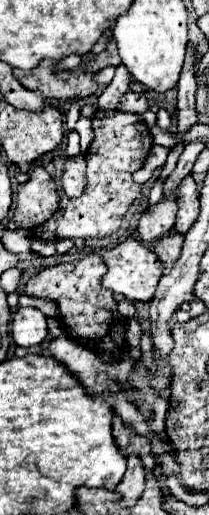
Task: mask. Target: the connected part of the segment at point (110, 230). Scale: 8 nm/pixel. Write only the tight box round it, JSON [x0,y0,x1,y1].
[34,110,152,240]

